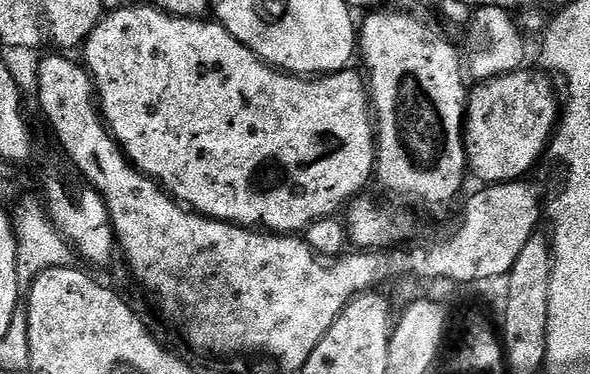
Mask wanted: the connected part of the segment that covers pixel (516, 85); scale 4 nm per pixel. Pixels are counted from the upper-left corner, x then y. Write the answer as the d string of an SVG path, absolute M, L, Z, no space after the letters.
M519 70L483 80L473 85L466 101L466 162L469 171L483 185L502 184L521 180L534 168L534 163L549 149L550 138L558 127L560 119L560 96L550 85L551 77L538 72Z

